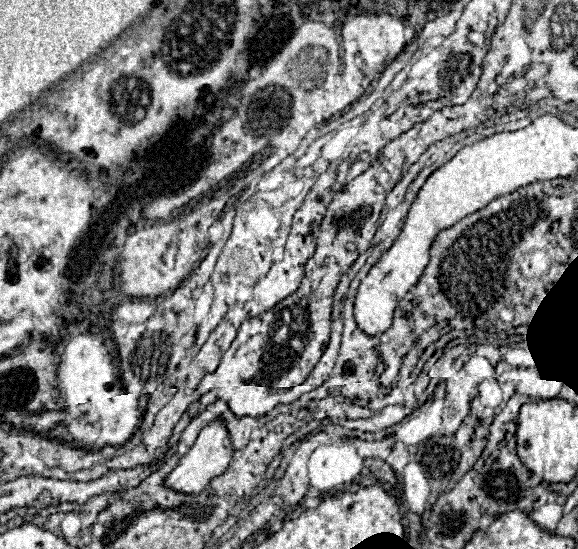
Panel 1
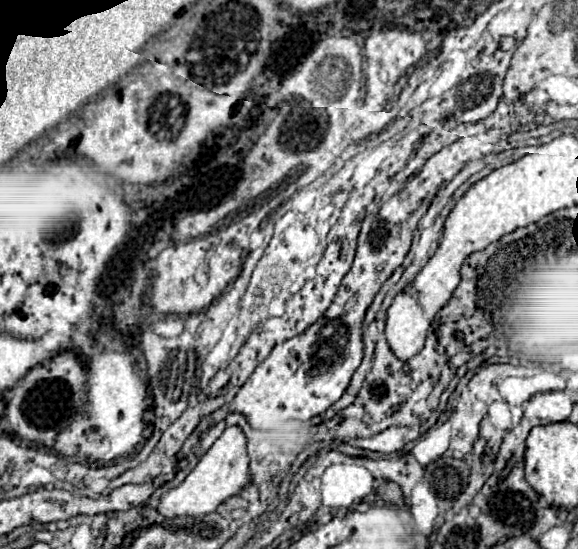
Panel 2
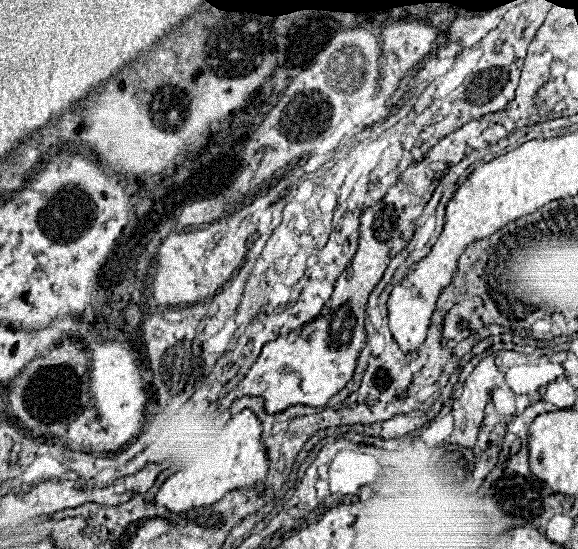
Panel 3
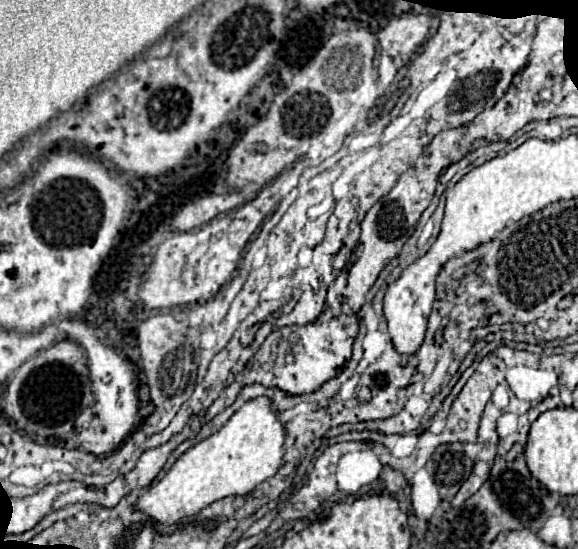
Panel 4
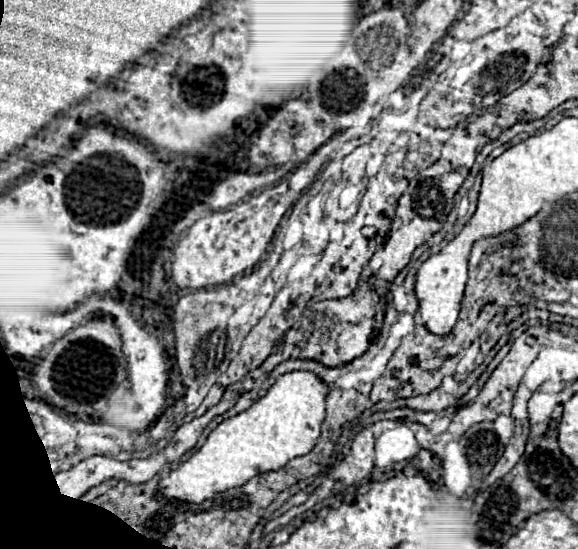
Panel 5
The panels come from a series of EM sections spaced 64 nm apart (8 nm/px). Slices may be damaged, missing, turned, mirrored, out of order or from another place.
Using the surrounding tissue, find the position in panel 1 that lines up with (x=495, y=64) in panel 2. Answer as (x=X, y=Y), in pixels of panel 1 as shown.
(x=471, y=47)

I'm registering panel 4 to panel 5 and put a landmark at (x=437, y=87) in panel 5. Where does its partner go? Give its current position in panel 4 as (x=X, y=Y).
(x=401, y=108)

